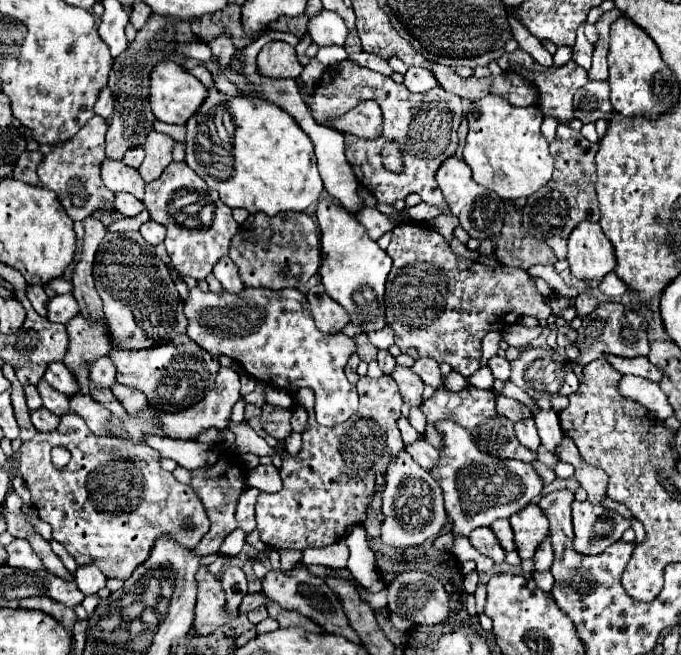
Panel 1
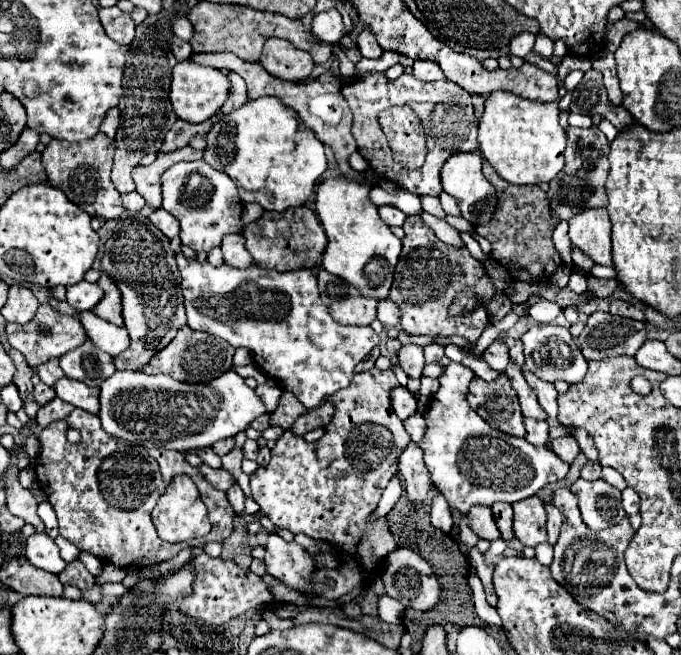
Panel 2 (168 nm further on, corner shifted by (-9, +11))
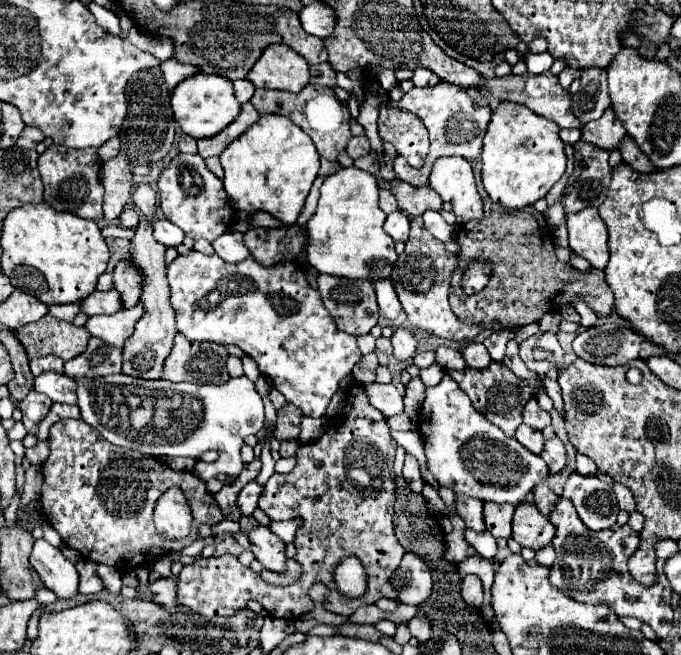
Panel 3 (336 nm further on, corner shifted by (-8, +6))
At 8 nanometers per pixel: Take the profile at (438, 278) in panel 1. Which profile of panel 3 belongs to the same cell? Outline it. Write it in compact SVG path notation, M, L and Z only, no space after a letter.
M422 217L410 219L410 237L406 241L404 253L398 257L392 269L392 285L396 289L396 295L402 303L404 313L408 315L410 327L420 329L424 333L432 333L436 337L454 339L454 341L472 341L478 333L482 333L482 325L462 325L458 321L448 305L448 293L450 293L450 279L454 269L458 267L458 255L448 253L444 243L434 239L422 223Z

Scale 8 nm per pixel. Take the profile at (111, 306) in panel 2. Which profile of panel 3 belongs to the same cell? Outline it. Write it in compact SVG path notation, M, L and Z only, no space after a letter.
M122 259L114 267L112 279L114 279L112 289L116 289L120 293L120 301L122 301L124 309L134 307L138 303L138 297L140 297L142 277L140 277L138 269L134 265L130 265L130 259Z

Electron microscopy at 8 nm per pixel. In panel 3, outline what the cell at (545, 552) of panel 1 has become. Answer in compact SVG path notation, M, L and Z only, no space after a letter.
M538 485L538 489L534 489L534 503L546 517L550 517L550 513L552 513L554 505L558 503L558 499L560 497L554 495L548 485Z

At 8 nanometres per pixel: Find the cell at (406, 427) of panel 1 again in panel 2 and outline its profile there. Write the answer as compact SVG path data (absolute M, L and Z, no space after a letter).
M399 386L399 388L391 390L391 408L401 420L405 420L417 410L417 400L413 398L413 394L407 388Z

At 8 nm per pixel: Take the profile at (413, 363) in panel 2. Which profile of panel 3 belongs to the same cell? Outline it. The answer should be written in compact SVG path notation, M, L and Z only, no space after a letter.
M396 329L392 335L392 347L394 347L394 357L404 363L412 363L416 355L416 337L410 329Z

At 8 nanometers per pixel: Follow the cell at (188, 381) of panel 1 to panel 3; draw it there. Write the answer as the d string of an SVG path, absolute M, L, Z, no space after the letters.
M182 333L176 335L172 353L164 361L162 379L168 381L188 381L188 383L226 383L228 371L228 351L222 345L214 343L196 343L182 337Z

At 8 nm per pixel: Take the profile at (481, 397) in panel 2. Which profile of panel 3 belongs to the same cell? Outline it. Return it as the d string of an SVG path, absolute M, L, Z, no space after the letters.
M496 361L484 371L466 369L466 371L450 371L450 375L458 379L460 389L468 393L478 413L482 413L490 423L498 425L508 437L514 437L514 431L522 423L522 409L534 393L530 385L526 385L524 381L518 381L518 377L514 377L514 373L510 373L510 369L506 369L504 363L496 363Z

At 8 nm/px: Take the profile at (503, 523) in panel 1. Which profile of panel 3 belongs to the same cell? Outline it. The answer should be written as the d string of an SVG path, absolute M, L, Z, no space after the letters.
M484 503L484 521L486 529L496 539L510 539L512 535L512 505L498 505L498 503Z

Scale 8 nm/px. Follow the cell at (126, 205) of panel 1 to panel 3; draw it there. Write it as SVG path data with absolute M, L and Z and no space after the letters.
M128 207L128 209L124 209L124 211L120 213L118 221L120 221L120 227L134 229L134 227L138 225L138 221L140 221L140 213L138 213L136 207Z

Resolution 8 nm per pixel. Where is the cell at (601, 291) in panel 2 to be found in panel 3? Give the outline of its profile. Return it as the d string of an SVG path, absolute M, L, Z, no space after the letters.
M476 177L476 183L484 199L484 219L470 221L458 229L458 255L466 261L468 255L486 255L486 261L492 265L494 271L490 283L482 291L466 295L462 289L460 269L456 269L450 289L450 307L462 323L482 323L486 329L490 329L494 321L500 321L504 329L518 329L522 325L538 321L548 311L570 305L574 295L584 295L586 303L594 309L598 317L608 317L612 313L614 295L604 279L604 271L592 269L588 273L580 273L574 271L570 265L558 261L558 257L554 255L554 245L546 235L544 215L534 211L532 205L528 205L526 209L506 209L490 199L482 185L482 177Z

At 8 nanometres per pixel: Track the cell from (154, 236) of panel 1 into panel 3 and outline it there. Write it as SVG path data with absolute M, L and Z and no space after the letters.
M160 219L160 221L154 221L154 239L160 241L162 245L174 245L178 247L182 241L184 241L184 231L180 227L176 227L174 223L170 223L168 219Z

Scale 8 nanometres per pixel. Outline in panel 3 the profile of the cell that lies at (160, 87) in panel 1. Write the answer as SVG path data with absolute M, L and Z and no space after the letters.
M198 73L198 75L192 75L192 77L184 79L182 83L178 83L174 87L174 91L170 95L170 101L172 101L174 119L178 121L180 129L186 135L196 137L196 139L212 137L212 135L220 133L240 113L240 103L234 97L232 81L226 79L226 77L212 75L212 73Z

